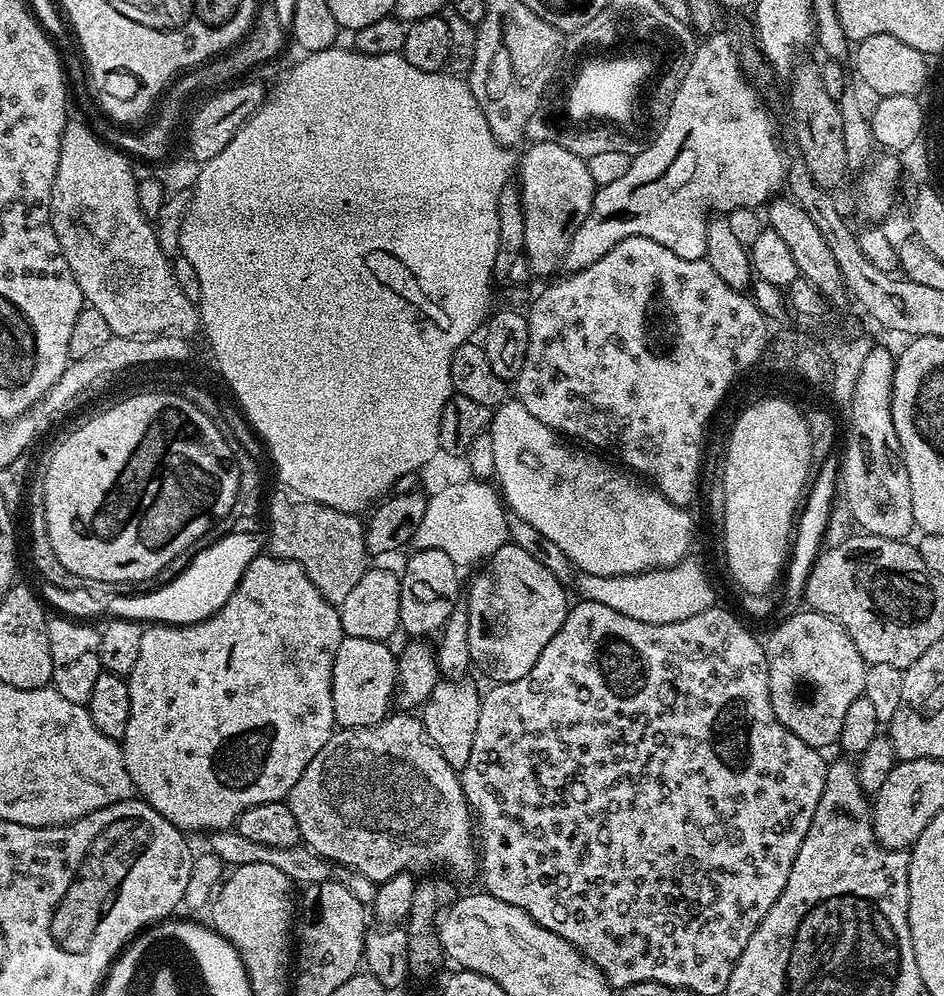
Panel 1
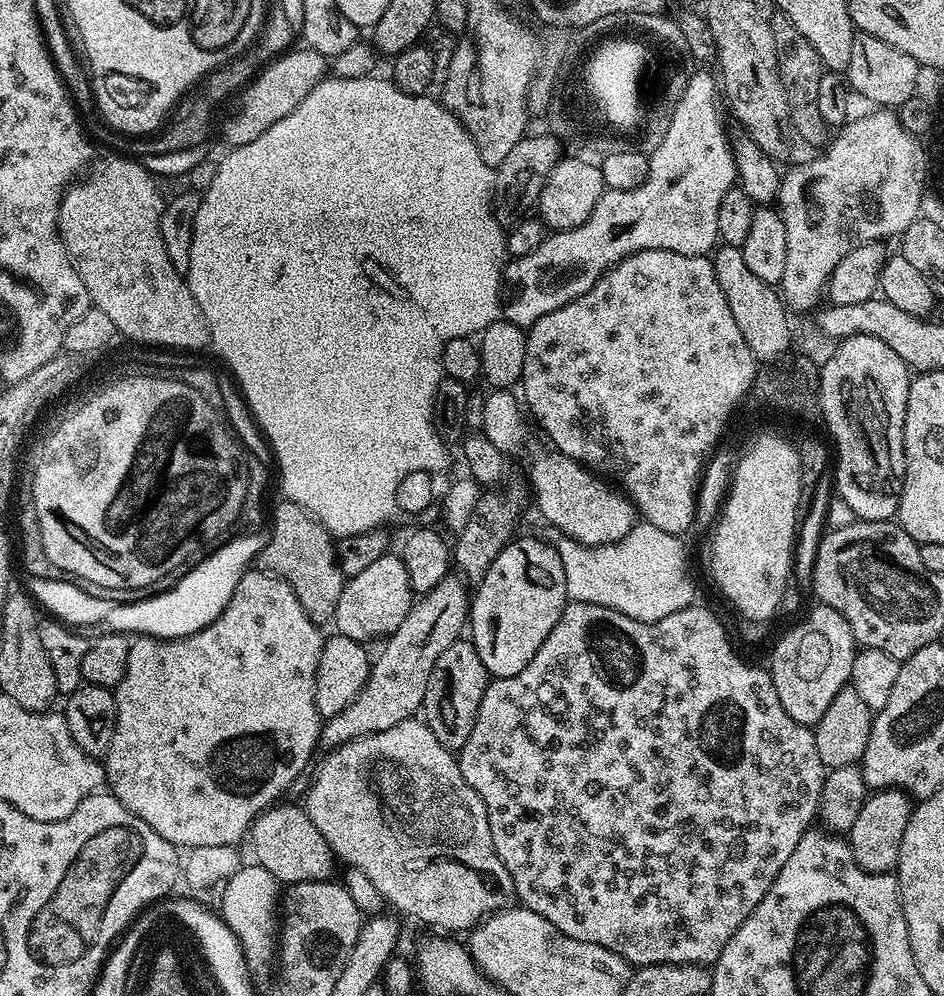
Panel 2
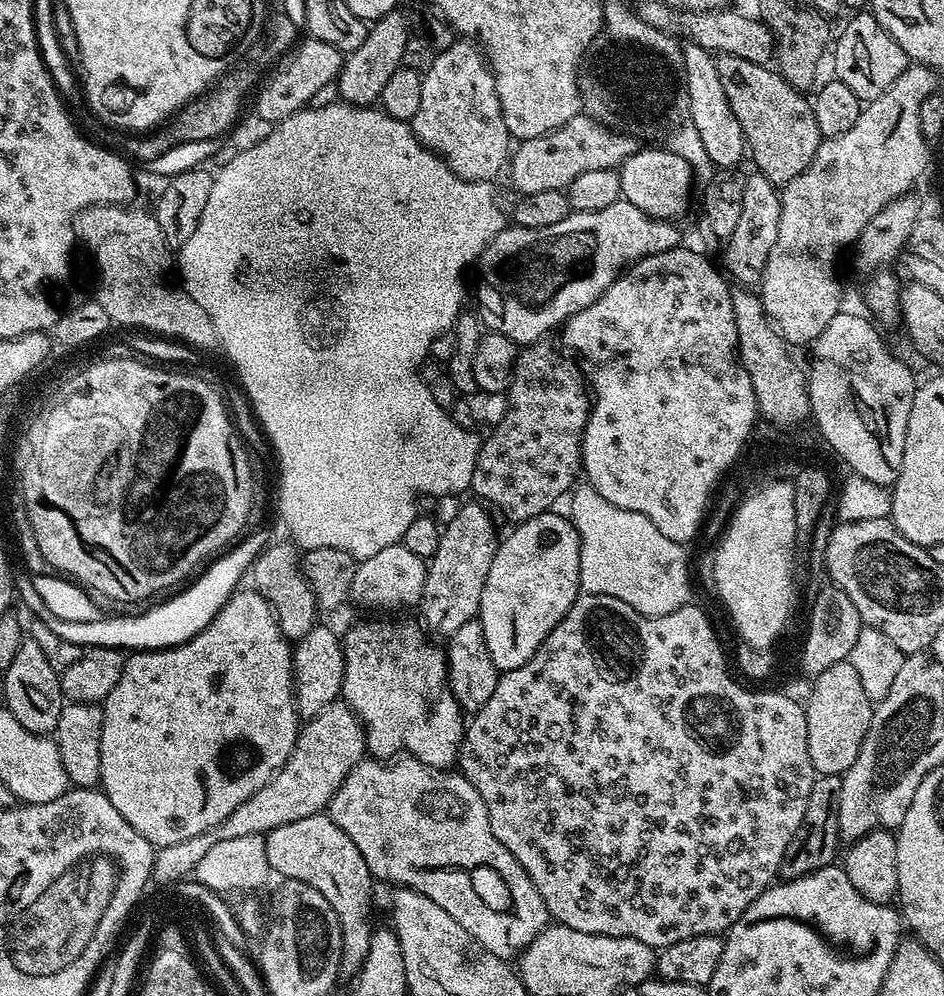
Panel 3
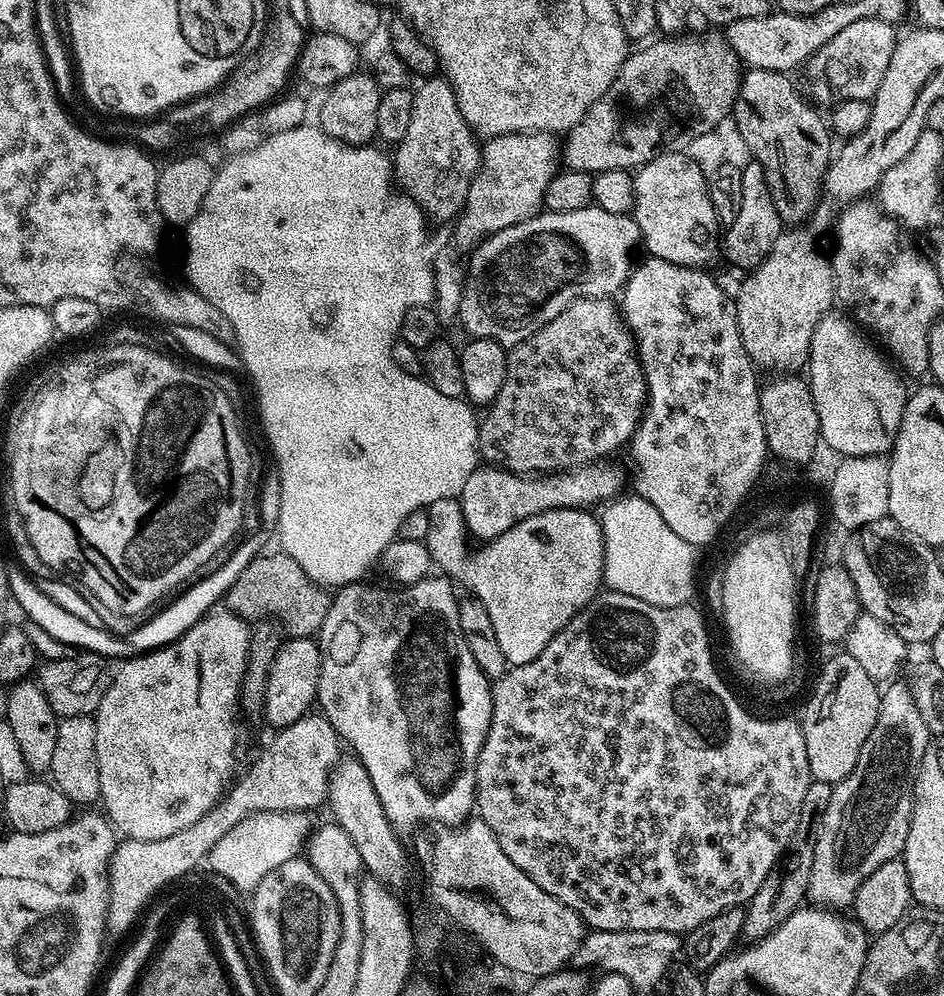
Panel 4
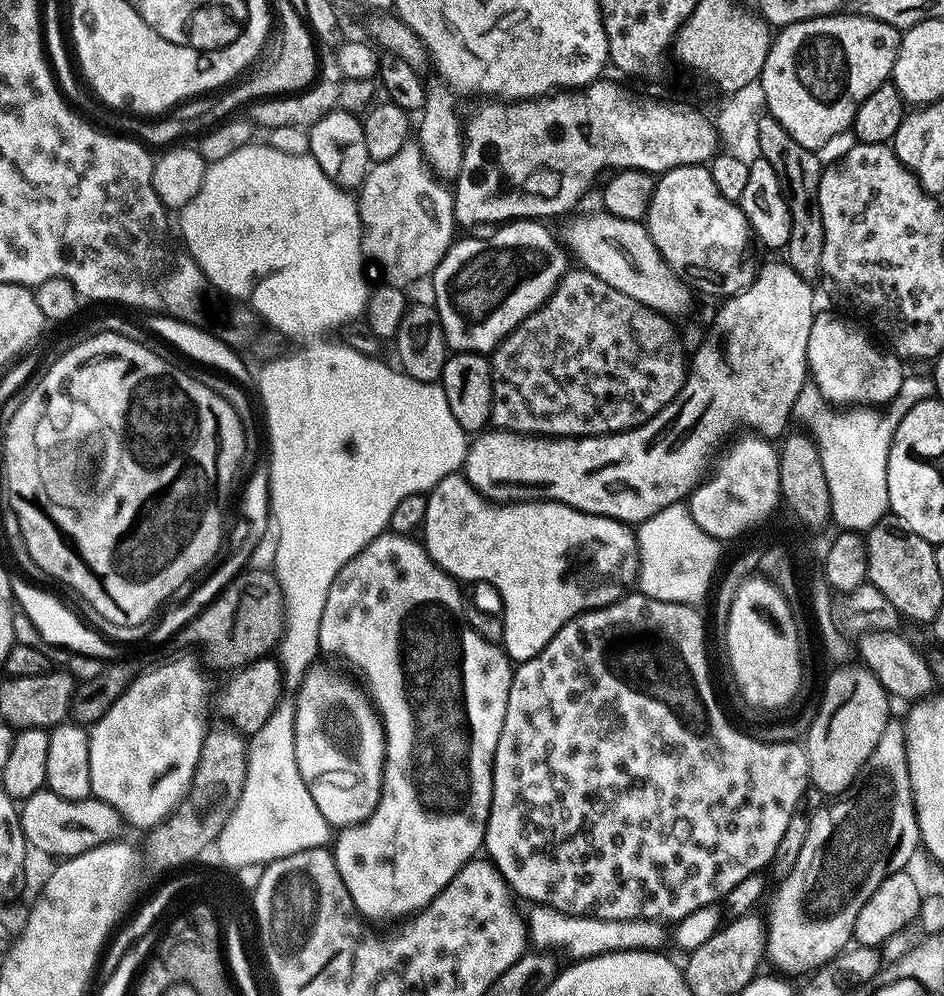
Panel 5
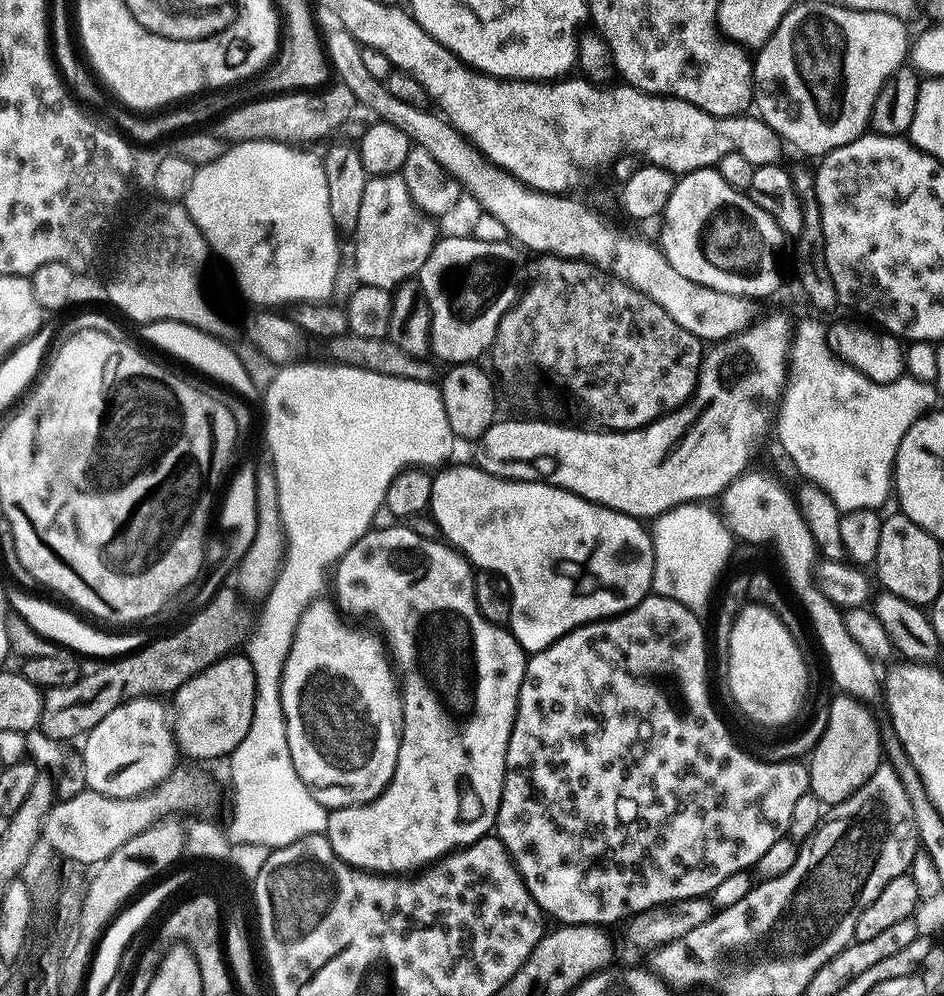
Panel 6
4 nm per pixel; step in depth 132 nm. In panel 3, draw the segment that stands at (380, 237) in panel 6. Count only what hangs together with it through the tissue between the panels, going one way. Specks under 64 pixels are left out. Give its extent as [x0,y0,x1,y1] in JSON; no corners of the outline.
[411,38,510,182]

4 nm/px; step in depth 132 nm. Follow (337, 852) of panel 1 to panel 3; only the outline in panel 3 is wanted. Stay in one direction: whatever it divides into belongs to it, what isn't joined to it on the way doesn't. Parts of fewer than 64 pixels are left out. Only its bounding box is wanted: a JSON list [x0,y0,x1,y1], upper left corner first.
[326,754,550,957]

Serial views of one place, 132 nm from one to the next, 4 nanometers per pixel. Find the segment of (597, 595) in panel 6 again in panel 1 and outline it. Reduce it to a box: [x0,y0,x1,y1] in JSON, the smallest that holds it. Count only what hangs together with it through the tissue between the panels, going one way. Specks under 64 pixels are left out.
[466,542,570,684]

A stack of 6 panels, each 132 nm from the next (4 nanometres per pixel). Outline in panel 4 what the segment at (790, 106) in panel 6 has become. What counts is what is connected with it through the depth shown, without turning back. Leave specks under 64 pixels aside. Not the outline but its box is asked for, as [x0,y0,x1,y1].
[814,20,898,101]

